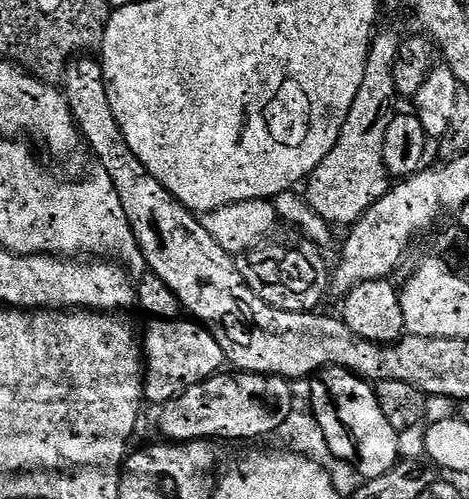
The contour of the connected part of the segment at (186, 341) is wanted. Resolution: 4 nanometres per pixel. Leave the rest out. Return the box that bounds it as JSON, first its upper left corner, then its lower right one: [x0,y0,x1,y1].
[143,317,227,405]

